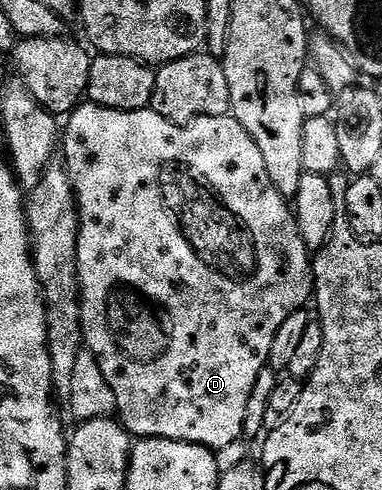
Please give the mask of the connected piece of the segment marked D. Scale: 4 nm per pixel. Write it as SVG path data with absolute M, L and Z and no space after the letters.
M82 104L68 115L66 124L63 126L63 154L65 159L63 165L65 171L69 173L69 179L73 185L73 190L77 193L77 211L81 217L81 231L79 232L79 244L77 245L77 278L81 282L81 333L84 345L88 353L94 354L97 358L99 368L103 368L103 376L115 392L115 411L116 417L122 426L129 431L130 435L142 438L166 438L176 442L196 442L199 446L207 446L214 452L221 452L224 446L232 444L236 438L240 439L243 435L243 420L247 416L247 400L251 400L251 388L255 388L255 380L259 380L259 372L263 372L269 365L269 353L271 344L275 344L275 332L283 328L283 320L291 316L295 311L302 309L314 297L313 264L311 261L311 251L303 244L303 236L299 236L299 228L294 211L290 203L282 197L279 191L271 184L267 176L267 168L263 164L263 156L259 153L259 148L255 140L239 124L236 118L220 114L208 119L209 134L205 130L196 130L198 127L193 124L178 124L169 122L163 116L159 116L152 110L109 110L105 106L94 106L92 104Z

